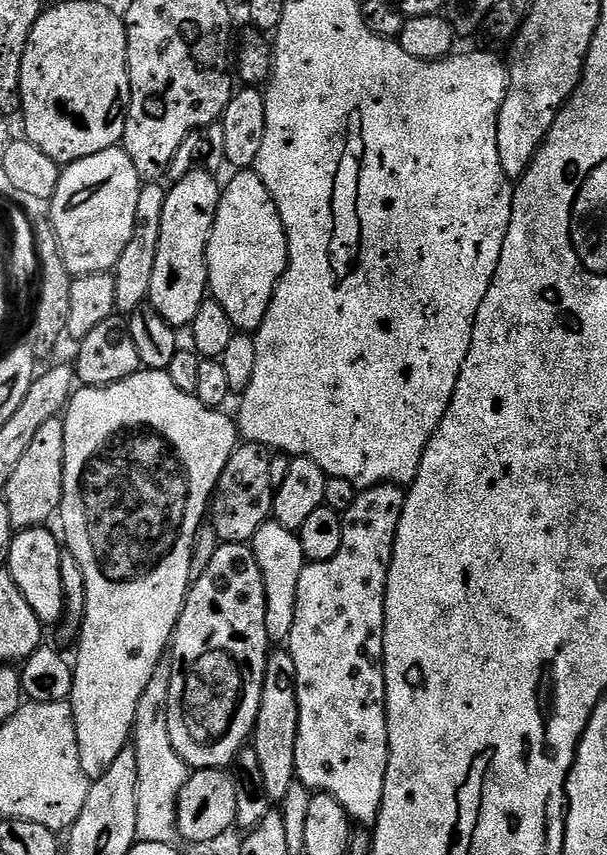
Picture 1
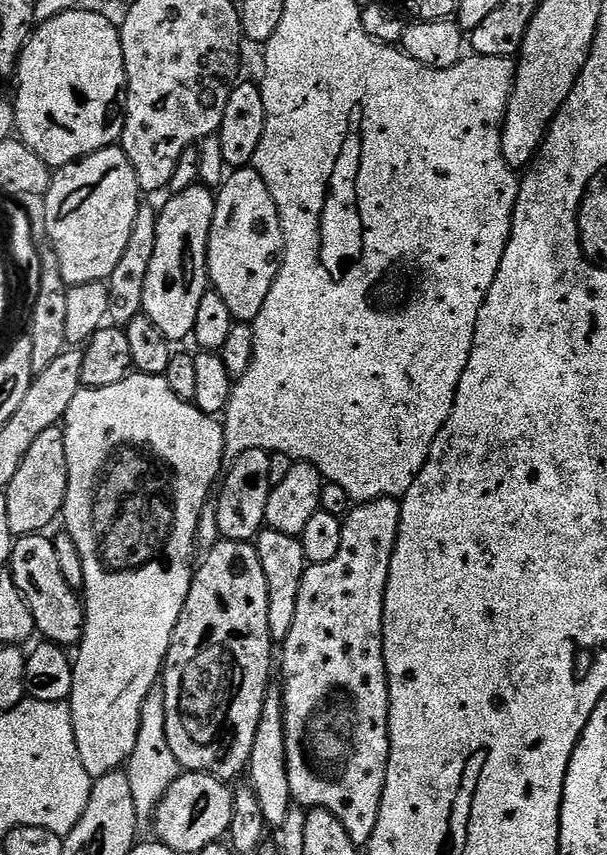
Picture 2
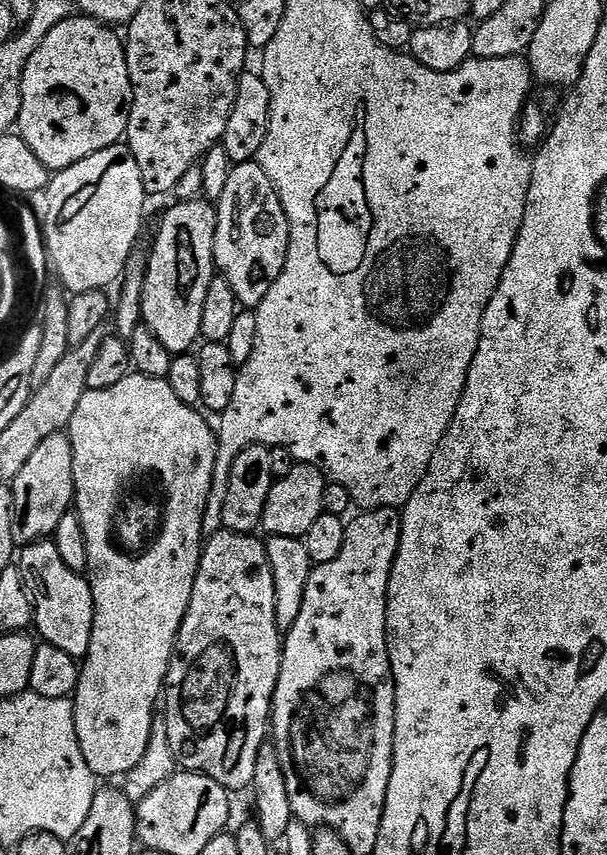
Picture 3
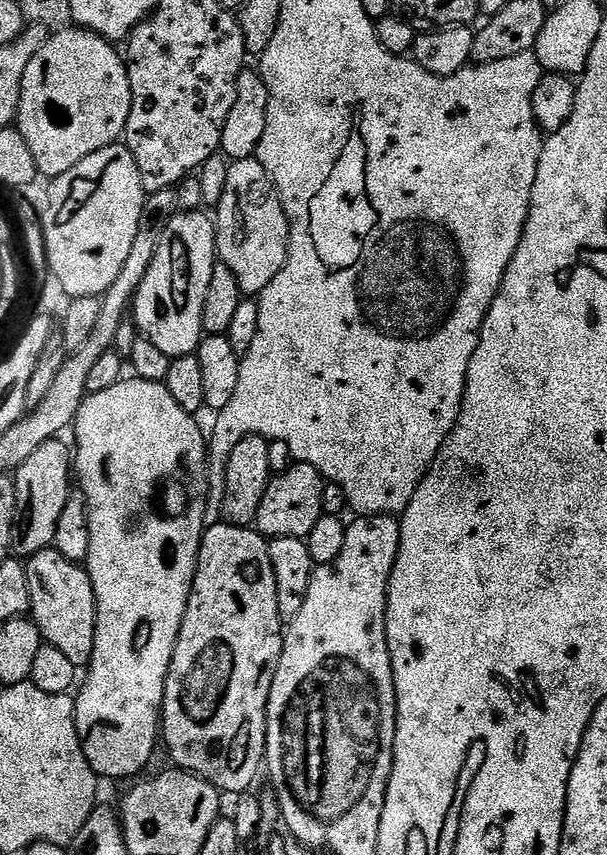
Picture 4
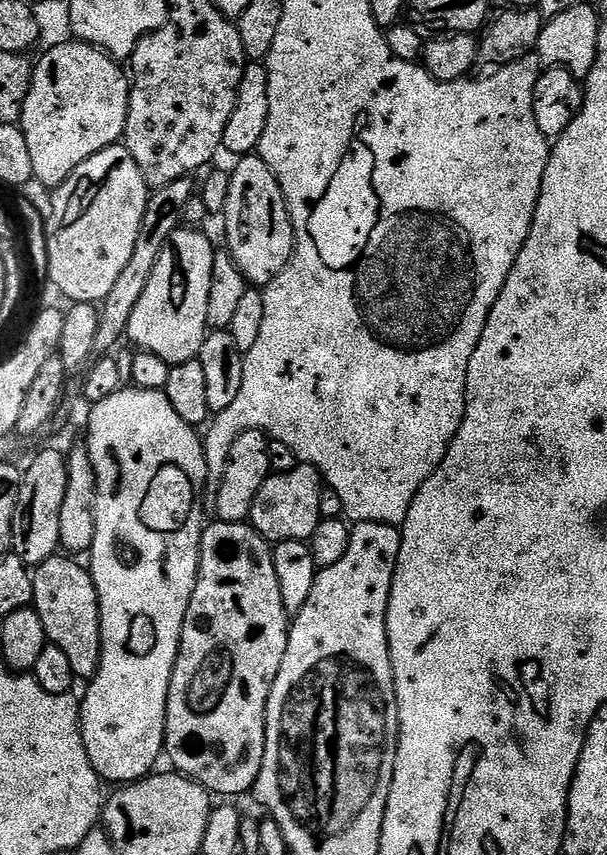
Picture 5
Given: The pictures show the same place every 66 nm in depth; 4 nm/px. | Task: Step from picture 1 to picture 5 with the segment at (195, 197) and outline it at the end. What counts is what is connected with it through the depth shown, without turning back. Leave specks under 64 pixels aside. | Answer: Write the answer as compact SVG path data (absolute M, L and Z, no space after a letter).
M181 226L162 250L134 314L130 314L127 339L137 349L158 354L168 365L199 357L200 347L209 331L206 306L210 302L210 278L217 249L195 227Z

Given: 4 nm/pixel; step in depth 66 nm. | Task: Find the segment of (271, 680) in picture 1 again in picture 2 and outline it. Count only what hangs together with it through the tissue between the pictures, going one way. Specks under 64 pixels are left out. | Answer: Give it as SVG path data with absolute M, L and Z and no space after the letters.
M269 685L263 700L262 717L259 718L257 733L248 763L248 783L258 798L263 817L269 827L281 828L294 801L290 790L289 772L286 770L285 710L283 689Z

